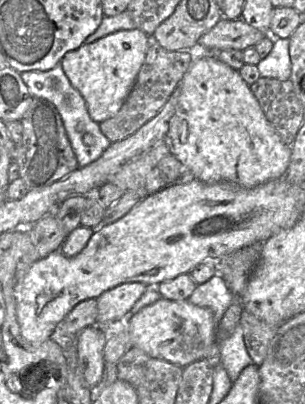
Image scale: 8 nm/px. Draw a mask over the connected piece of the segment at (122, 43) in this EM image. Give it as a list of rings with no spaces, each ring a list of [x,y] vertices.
[[[139,29],[121,30],[67,52],[61,62],[72,86],[83,97],[90,118],[101,123],[114,117],[127,99],[147,53],[148,35]]]

